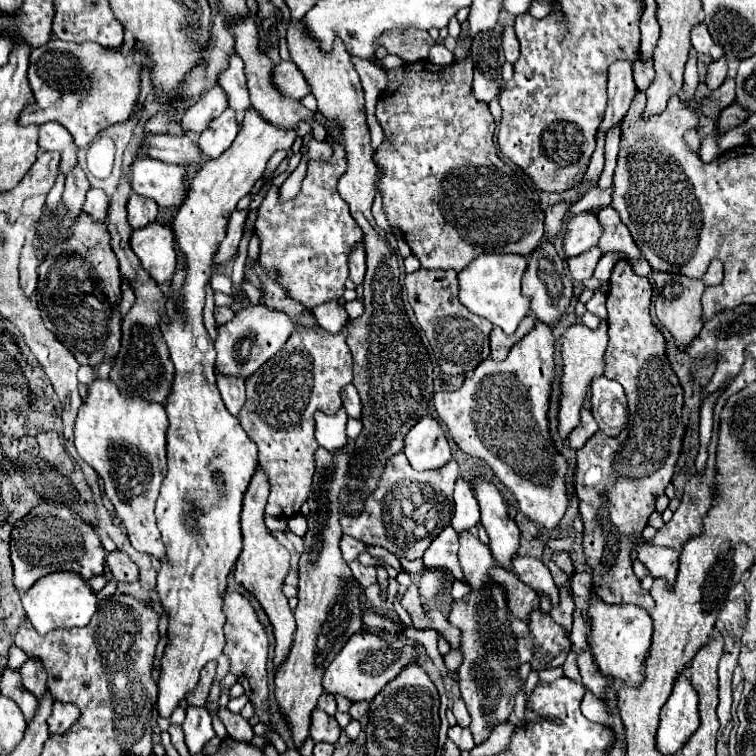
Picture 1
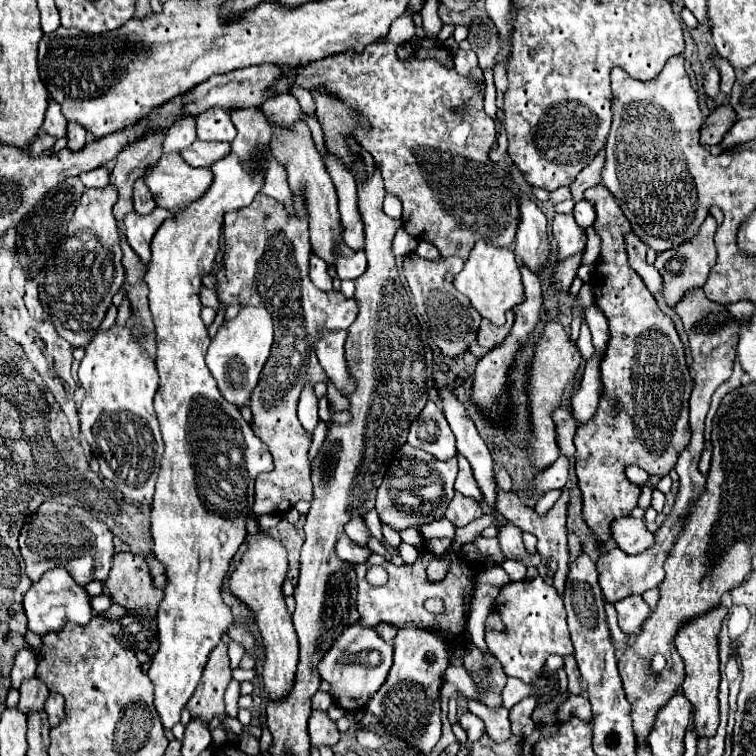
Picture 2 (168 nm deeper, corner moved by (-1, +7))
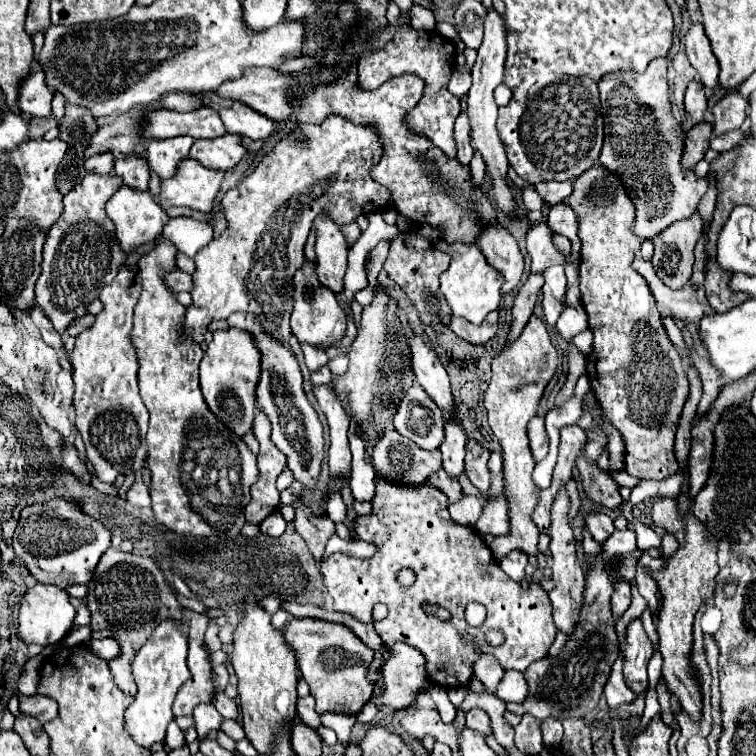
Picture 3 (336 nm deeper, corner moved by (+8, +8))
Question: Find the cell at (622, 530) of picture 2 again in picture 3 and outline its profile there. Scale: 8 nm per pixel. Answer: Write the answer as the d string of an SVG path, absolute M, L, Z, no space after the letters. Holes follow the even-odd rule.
M603 512L589 514L587 520L585 520L585 526L587 526L587 530L593 534L593 538L597 542L605 542L615 532L613 520L607 514L603 514Z

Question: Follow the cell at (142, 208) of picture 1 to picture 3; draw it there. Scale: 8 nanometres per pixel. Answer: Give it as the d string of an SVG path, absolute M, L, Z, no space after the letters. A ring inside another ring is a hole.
M125 156L125 158L117 158L115 160L115 174L119 178L123 178L123 184L129 186L131 190L149 190L147 182L149 182L149 166L145 158L139 156Z

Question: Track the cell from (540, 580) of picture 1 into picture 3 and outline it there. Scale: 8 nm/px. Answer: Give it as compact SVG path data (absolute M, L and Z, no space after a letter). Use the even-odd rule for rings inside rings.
M503 498L483 504L483 514L475 524L479 534L507 536L509 534L509 508Z

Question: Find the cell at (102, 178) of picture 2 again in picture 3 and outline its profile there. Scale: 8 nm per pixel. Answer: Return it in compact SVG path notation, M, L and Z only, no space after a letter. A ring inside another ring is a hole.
M105 152L101 156L93 156L85 160L85 170L91 174L111 174L113 170L113 154Z

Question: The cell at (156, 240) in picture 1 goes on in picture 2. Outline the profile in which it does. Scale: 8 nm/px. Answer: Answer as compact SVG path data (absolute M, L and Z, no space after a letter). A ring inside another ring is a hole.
M156 207L154 213L148 213L148 215L140 215L140 213L132 211L124 217L122 225L124 225L126 241L144 263L150 261L150 241L152 241L154 233L162 225L162 221L172 219L172 217L176 217L176 215L162 207Z

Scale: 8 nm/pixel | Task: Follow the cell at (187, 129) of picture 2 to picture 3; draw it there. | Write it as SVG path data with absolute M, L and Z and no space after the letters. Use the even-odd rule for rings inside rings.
M169 138L169 140L149 140L147 142L147 162L151 170L155 170L161 180L173 176L179 160L187 158L193 138Z

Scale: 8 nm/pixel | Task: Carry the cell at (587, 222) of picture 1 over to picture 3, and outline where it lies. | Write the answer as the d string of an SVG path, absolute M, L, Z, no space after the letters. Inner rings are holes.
M547 222L535 224L527 234L527 252L531 256L531 272L543 272L549 266L563 266L565 256L553 244L555 232Z

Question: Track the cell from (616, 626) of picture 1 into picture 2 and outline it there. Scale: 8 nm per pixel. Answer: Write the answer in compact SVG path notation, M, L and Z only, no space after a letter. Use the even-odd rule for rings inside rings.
M632 595L632 597L626 597L622 601L618 601L616 605L616 611L618 611L618 623L620 623L620 629L628 635L632 633L638 633L642 623L648 619L650 615L650 609L648 605L644 603L644 599L640 595Z

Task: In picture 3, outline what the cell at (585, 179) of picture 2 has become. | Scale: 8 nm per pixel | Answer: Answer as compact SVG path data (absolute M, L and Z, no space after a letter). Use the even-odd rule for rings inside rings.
M545 182L545 184L537 184L535 190L545 198L547 204L553 206L571 196L573 182Z

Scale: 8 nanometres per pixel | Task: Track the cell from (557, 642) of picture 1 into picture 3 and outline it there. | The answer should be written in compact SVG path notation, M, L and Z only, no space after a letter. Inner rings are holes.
M375 480L375 498L371 502L373 514L355 520L355 534L359 540L379 544L379 552L369 560L335 552L321 562L321 574L337 612L351 614L359 622L371 622L385 646L391 646L395 640L413 644L427 658L429 680L445 688L467 686L473 678L477 650L467 642L467 636L475 638L481 652L493 654L503 670L525 672L531 662L547 656L557 636L549 594L535 582L527 590L513 582L499 568L493 552L475 530L449 520L447 500L437 488L405 488ZM403 566L413 568L417 574L415 584L409 588L399 586L395 580L395 572ZM379 602L389 608L383 620L373 618L373 606ZM423 602L447 608L451 618L441 622L427 616L421 610ZM469 602L479 602L487 608L481 626L467 624L465 608ZM491 628L499 628L505 634L501 646L485 642L485 632Z

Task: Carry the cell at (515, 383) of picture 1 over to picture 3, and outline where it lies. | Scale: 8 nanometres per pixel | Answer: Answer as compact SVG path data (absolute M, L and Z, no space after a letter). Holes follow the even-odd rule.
M485 228L481 232L481 240L477 240L485 258L493 268L497 268L505 276L503 294L509 296L513 288L519 284L523 274L523 256L515 238L505 228Z

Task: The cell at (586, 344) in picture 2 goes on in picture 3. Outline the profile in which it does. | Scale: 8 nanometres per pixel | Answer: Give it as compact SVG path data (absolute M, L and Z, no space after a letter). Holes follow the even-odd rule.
M553 266L545 270L545 286L543 286L542 309L547 324L554 326L565 310L565 294L567 294L567 278L563 266Z

